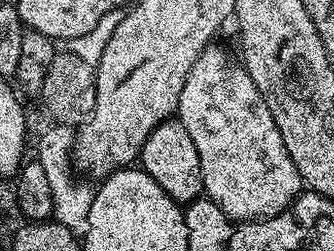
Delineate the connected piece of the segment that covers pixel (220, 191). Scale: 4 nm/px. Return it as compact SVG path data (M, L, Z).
M207 45L201 52L201 56L197 56L193 68L187 73L185 88L181 88L181 96L179 97L177 120L181 124L185 124L185 132L189 132L190 138L193 139L193 145L197 148L197 160L201 160L203 194L208 198L212 198L221 208L221 212L225 212L228 218L234 220L236 223L252 222L254 218L272 218L273 216L277 216L285 208L289 208L292 202L300 194L304 193L303 178L297 172L297 164L293 164L293 160L281 140L281 132L277 128L277 124L273 120L273 116L269 112L265 100L261 96L261 92L257 92L257 84L253 84L253 80L244 66L238 61L231 62L230 56L221 47L215 45Z

